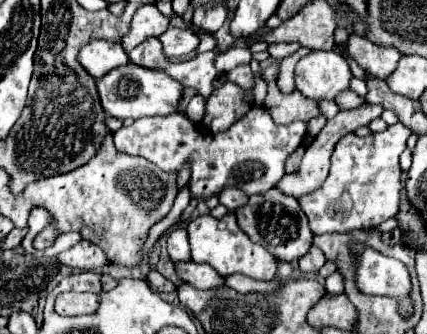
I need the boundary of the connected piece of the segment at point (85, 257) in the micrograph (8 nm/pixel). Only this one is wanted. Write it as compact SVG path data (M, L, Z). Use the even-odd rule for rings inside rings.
M82 241L74 245L70 251L60 253L58 263L72 269L82 269L82 271L94 271L108 265L102 249L96 249L96 245L90 245L88 241Z

